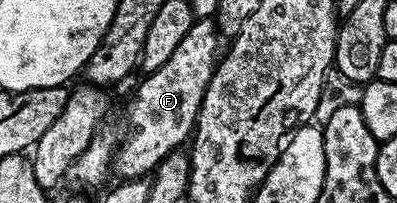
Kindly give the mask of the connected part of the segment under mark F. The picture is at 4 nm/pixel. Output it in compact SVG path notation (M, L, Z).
M194 20L191 31L187 31L179 47L175 47L171 59L167 59L159 71L148 74L145 82L134 91L133 102L129 105L129 125L133 130L120 138L113 157L112 172L116 176L118 173L118 178L141 179L152 174L166 155L178 152L184 146L181 144L190 140L205 88L217 70L220 40L216 20Z

